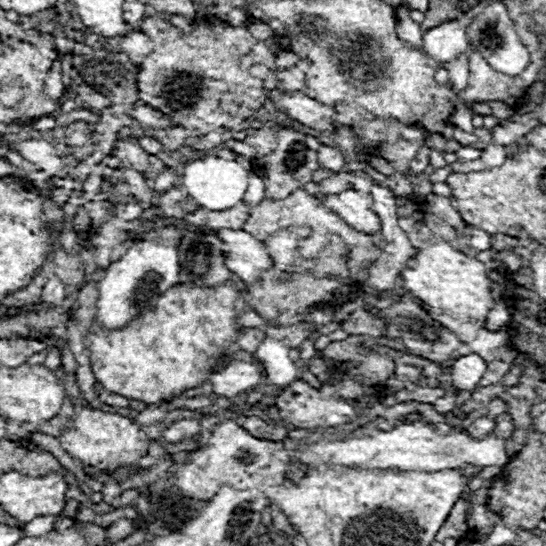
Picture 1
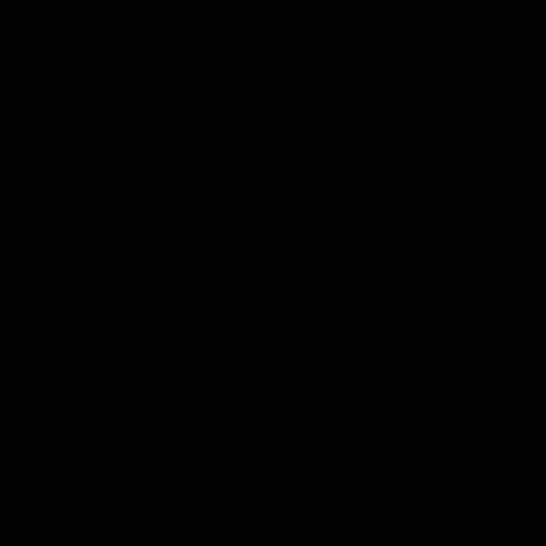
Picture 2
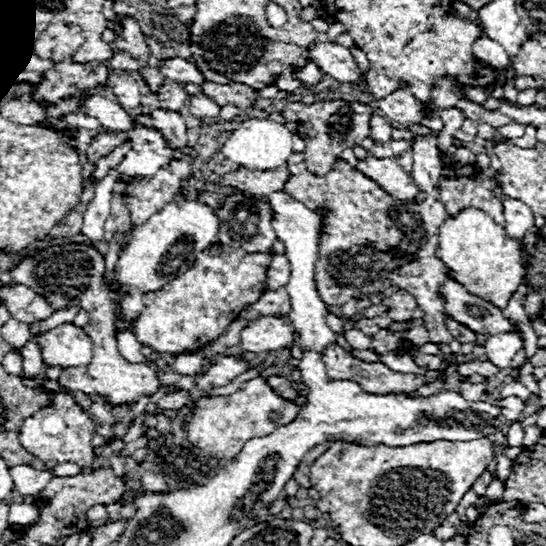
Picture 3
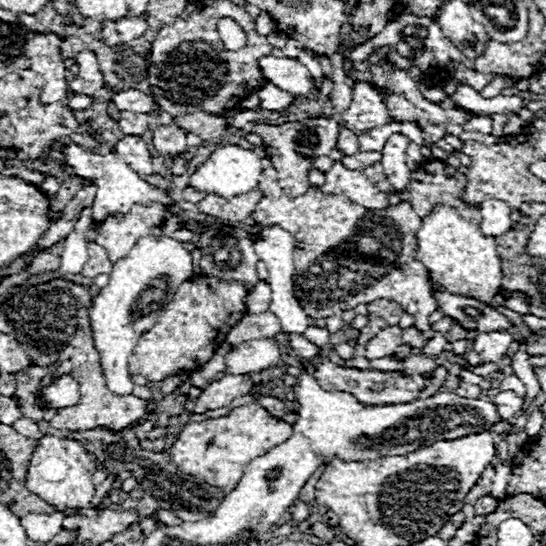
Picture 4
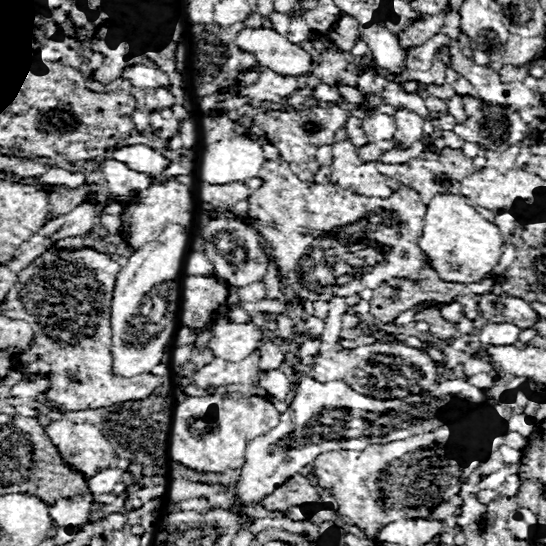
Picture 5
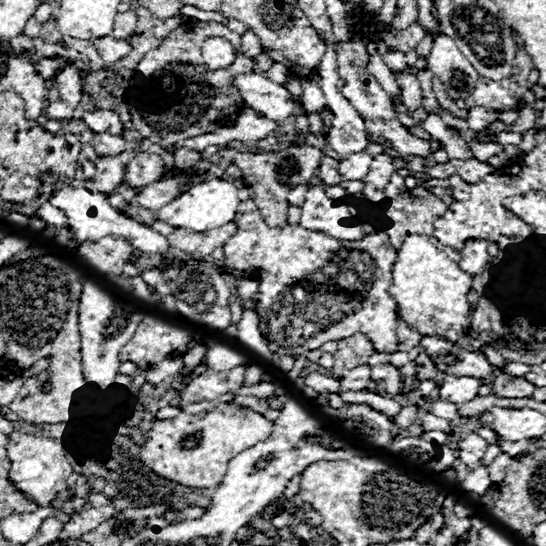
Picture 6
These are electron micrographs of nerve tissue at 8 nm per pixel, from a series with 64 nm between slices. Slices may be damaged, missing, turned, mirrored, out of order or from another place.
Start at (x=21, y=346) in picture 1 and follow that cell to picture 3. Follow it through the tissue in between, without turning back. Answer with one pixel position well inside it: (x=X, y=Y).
(x=24, y=304)

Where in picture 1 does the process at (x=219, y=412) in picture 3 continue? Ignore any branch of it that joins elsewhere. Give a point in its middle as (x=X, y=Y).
(x=390, y=517)

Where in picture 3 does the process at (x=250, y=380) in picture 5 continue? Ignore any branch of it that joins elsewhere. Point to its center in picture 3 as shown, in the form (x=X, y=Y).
(x=220, y=375)

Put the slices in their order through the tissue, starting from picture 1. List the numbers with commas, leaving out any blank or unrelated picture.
1, 3, 4, 6, 5

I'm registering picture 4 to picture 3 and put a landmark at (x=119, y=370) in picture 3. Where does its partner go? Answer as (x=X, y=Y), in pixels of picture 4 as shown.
(x=113, y=409)

